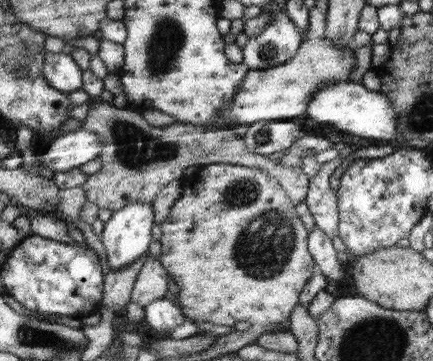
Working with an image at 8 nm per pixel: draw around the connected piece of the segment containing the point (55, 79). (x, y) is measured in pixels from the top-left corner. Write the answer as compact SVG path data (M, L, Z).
M48 52L45 56L42 76L46 82L64 93L72 93L81 90L83 68L72 56L64 53Z

